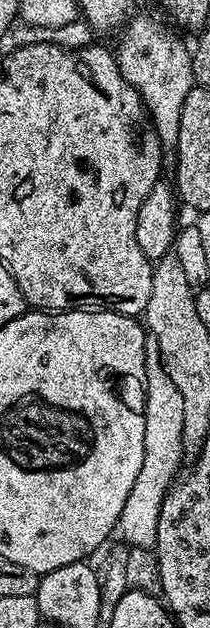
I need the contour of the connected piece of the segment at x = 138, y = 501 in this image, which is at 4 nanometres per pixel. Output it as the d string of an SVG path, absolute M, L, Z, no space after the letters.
M153 338L146 341L145 413L144 466L140 466L140 474L128 493L128 502L124 502L124 510L120 510L116 532L119 537L122 535L127 540L130 548L153 549L156 542L156 526L160 522L160 506L164 506L166 491L179 475L183 467L182 460L184 461L180 390L172 386L172 378L168 378L164 370L160 350Z

